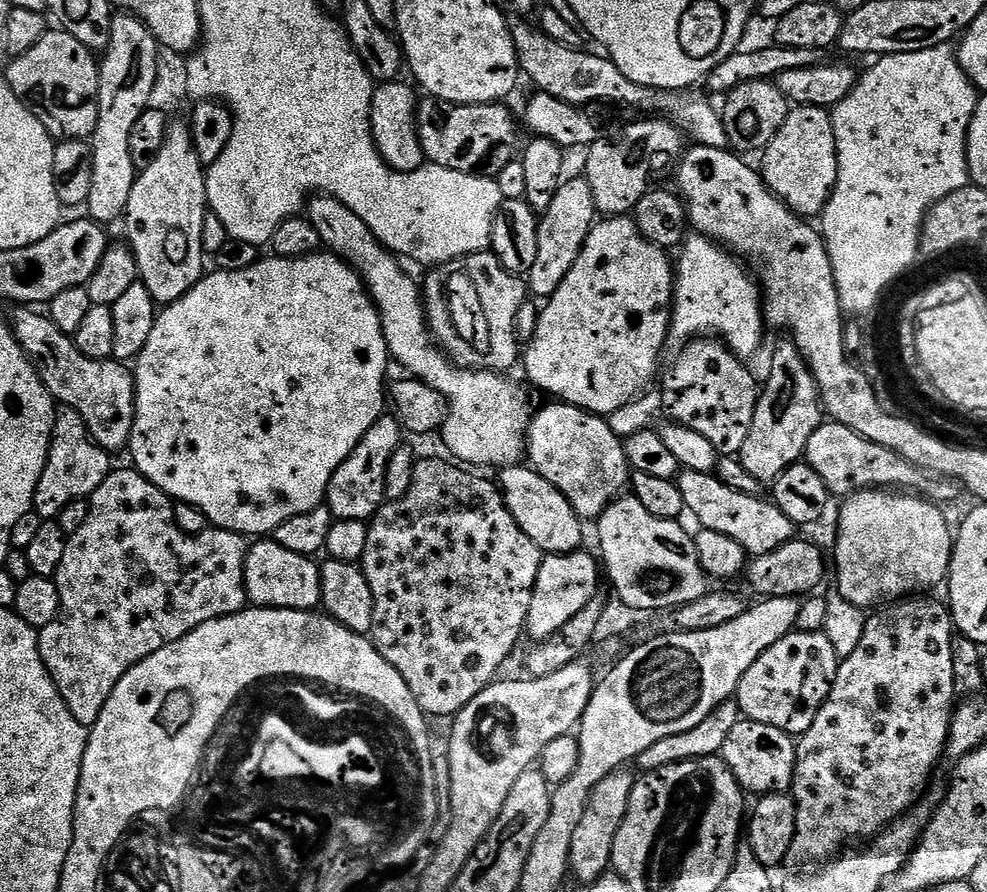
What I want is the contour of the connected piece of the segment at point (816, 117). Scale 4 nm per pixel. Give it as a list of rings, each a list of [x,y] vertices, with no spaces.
[[[796,106],[762,153],[762,175],[768,189],[801,218],[819,217],[838,178],[838,154],[832,114],[827,108]]]

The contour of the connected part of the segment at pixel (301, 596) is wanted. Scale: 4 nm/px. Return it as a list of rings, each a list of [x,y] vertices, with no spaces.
[[[260,538],[248,549],[244,563],[244,588],[248,599],[257,608],[285,608],[311,612],[322,604],[320,570],[311,556],[294,554],[286,546],[278,546],[275,538]]]

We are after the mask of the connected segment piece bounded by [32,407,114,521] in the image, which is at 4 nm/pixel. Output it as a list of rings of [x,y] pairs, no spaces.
[[[61,407],[54,422],[48,461],[42,470],[42,478],[38,482],[32,503],[41,521],[56,520],[64,507],[76,500],[91,497],[98,486],[102,486],[108,473],[113,471],[114,464],[108,459],[109,453],[92,439],[86,422],[82,422],[82,414],[78,414],[78,410],[73,408]]]

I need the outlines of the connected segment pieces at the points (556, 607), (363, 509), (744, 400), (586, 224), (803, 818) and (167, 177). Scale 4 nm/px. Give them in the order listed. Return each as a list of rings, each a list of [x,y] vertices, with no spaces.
[[[584,551],[557,552],[541,559],[526,625],[527,635],[532,635],[533,641],[545,640],[562,630],[562,626],[566,626],[566,622],[570,622],[570,618],[574,618],[574,614],[578,614],[578,610],[585,608],[597,595],[596,583],[602,580],[602,572],[597,557]]]
[[[385,414],[366,430],[366,434],[358,442],[358,446],[338,466],[334,478],[328,483],[326,507],[330,509],[336,520],[371,521],[372,517],[385,503],[384,483],[386,482],[386,468],[391,455],[402,444],[402,429],[400,421],[395,415]]]
[[[700,338],[683,345],[680,357],[668,368],[664,376],[664,389],[658,392],[663,411],[669,412],[671,419],[690,430],[698,430],[702,438],[710,441],[710,446],[720,456],[736,456],[742,450],[743,442],[750,433],[758,395],[758,382],[752,377],[745,361],[737,356],[727,344],[716,338]]]
[[[565,179],[560,185],[558,194],[554,194],[554,202],[539,217],[538,258],[534,258],[534,266],[528,271],[526,288],[533,297],[547,298],[562,286],[562,278],[570,274],[574,262],[578,262],[578,254],[582,254],[582,246],[590,234],[593,224],[597,223],[598,213],[594,206],[594,194],[590,190],[587,179]]]
[[[908,598],[903,602],[889,603],[873,611],[867,617],[865,629],[862,631],[862,640],[852,654],[841,659],[830,694],[814,718],[814,726],[810,726],[810,730],[806,730],[804,735],[799,737],[796,745],[796,776],[792,779],[790,793],[796,802],[796,833],[790,842],[788,851],[787,863],[789,865],[820,866],[841,855],[842,849],[848,846],[843,846],[843,844],[848,844],[851,840],[865,839],[864,841],[867,841],[869,838],[879,836],[888,825],[893,824],[902,816],[909,815],[921,803],[920,795],[927,790],[928,783],[932,780],[932,771],[939,766],[940,759],[945,759],[952,713],[958,700],[955,688],[954,654],[952,653],[954,625],[951,611],[945,605],[929,598],[918,599],[922,598]]]
[[[172,122],[166,142],[158,150],[158,158],[137,175],[134,190],[130,190],[127,243],[136,255],[139,283],[150,290],[157,305],[174,303],[205,275],[202,226],[210,214],[205,175],[206,166],[196,153],[191,127]]]

